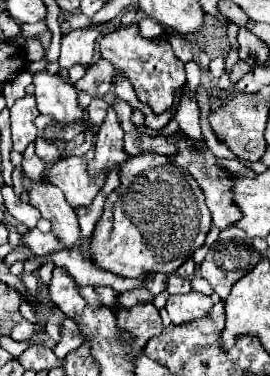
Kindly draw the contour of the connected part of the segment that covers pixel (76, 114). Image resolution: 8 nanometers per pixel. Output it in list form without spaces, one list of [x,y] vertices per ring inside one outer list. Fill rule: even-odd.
[[[45,70],[33,76],[37,108],[41,114],[53,116],[61,124],[85,122],[85,110],[77,102],[77,90],[69,82],[61,82],[57,76]]]

